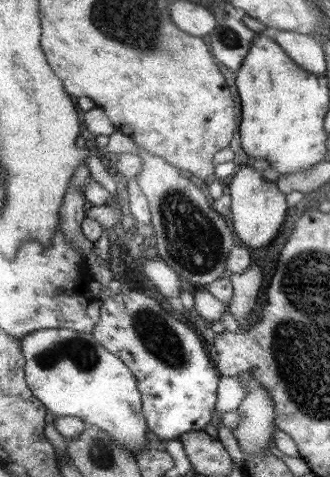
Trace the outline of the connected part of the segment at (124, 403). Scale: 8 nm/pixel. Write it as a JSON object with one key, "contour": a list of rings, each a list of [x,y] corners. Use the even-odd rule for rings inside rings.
{"contour":[[[42,328],[40,330],[29,332],[26,336],[23,336],[20,339],[20,352],[22,353],[22,357],[24,357],[23,371],[25,383],[28,385],[30,392],[45,406],[47,412],[58,417],[74,416],[76,418],[80,418],[80,420],[82,420],[86,425],[100,428],[100,430],[102,430],[102,432],[106,432],[106,434],[110,436],[116,444],[120,444],[122,448],[126,448],[126,450],[128,450],[128,452],[133,456],[138,452],[138,450],[142,450],[142,448],[146,446],[147,441],[151,443],[151,441],[146,437],[147,426],[143,414],[141,413],[140,393],[136,388],[136,379],[134,378],[134,375],[120,359],[116,358],[116,356],[110,354],[106,349],[104,349],[104,347],[100,346],[90,333],[74,332],[72,330],[68,330],[68,328]]]}

